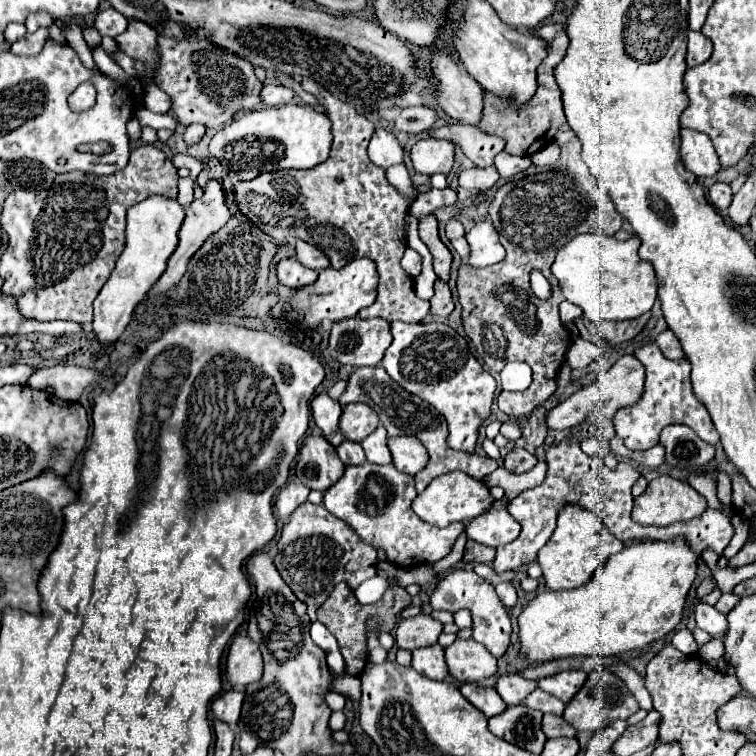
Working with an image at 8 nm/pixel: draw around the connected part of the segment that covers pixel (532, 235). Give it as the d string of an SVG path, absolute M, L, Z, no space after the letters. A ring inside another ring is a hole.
M563 168L539 172L533 176L523 176L519 180L511 180L511 182L503 184L497 190L497 194L489 206L489 218L491 218L491 224L495 226L495 230L499 232L499 240L507 254L505 254L505 260L501 260L499 264L487 266L487 268L469 268L469 266L459 268L457 292L459 292L459 302L463 306L463 328L465 328L467 336L471 338L471 342L475 344L477 354L483 358L483 362L489 370L500 372L507 362L513 362L513 360L527 362L533 368L533 382L525 392L501 392L497 398L499 408L507 416L527 418L535 406L541 406L557 390L555 378L557 378L559 368L565 362L565 350L571 344L569 330L559 320L559 304L565 298L561 296L557 278L549 270L555 260L555 254L573 236L583 234L583 232L613 236L621 228L623 218L615 210L613 202L609 200L609 194L605 192L605 188L601 184L597 184L595 180L589 180L585 176L573 174L569 170L563 170ZM533 270L543 272L543 276L551 284L551 296L547 300L539 300L531 290L529 276Z

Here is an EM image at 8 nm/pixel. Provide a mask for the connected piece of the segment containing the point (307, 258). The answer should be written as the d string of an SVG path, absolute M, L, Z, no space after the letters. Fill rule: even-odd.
M297 240L295 250L297 250L295 256L297 256L297 260L299 260L303 266L309 266L309 268L313 268L313 270L317 270L317 272L321 272L321 270L325 270L325 268L331 266L329 258L327 258L319 248L315 248L315 246L311 246L311 244L303 242L303 240Z

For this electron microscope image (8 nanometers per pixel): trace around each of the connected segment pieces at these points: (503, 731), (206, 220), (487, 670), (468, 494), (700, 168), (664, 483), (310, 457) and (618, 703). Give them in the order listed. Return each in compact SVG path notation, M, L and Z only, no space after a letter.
M521 704L509 706L505 712L489 718L489 730L509 744L539 754L547 740L541 732L541 716L541 712Z
M209 180L205 190L203 190L203 198L199 200L193 200L193 204L189 208L185 208L185 220L181 224L181 230L179 230L179 244L175 248L175 252L171 254L169 258L169 264L167 264L167 270L163 272L163 276L157 280L155 288L153 288L153 294L159 294L159 292L167 292L173 284L177 284L177 280L181 280L181 274L185 274L185 264L189 262L189 256L193 256L193 252L197 252L197 248L201 248L201 244L213 234L217 232L221 226L225 226L225 222L229 220L229 208L225 206L225 196L223 196L223 190L221 190L221 184L217 180Z
M455 638L455 642L445 648L445 660L449 674L461 682L479 682L497 672L495 656L473 638Z
M449 472L431 480L431 484L413 500L413 512L423 522L443 528L451 522L467 522L485 514L493 502L495 498L489 494L483 480L473 480L471 476L465 476L465 472Z
M681 130L681 156L687 170L693 172L697 178L715 176L715 172L719 172L721 168L709 136L695 130Z
M657 476L655 480L649 482L647 490L635 498L635 506L633 506L633 512L631 512L631 518L643 526L669 526L673 522L679 522L679 520L689 520L689 518L697 518L701 516L701 512L705 512L707 508L707 500L695 492L687 482L683 480L675 480L671 476Z
M311 434L303 440L297 456L295 474L311 490L325 492L343 476L345 464L339 460L337 450L319 434Z
M603 670L603 672L591 672L589 674L587 682L583 684L583 688L567 704L563 718L565 718L567 724L573 724L575 730L595 732L601 726L609 724L609 720L615 720L615 718L627 720L637 710L639 710L639 704L635 702L635 698L629 692L629 688L625 688L625 684L621 684L621 680L617 680L611 672Z

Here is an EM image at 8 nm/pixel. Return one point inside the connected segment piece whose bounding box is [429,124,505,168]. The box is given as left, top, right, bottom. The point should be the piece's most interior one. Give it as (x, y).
(480, 148)

